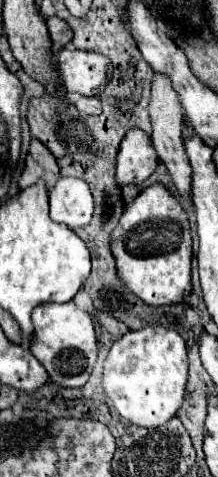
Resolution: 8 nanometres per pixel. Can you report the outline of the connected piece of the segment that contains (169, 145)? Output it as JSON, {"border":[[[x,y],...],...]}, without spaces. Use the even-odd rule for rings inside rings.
{"border":[[[154,73],[152,77],[152,95],[150,95],[150,105],[148,105],[148,113],[150,113],[150,121],[152,121],[152,143],[154,149],[160,157],[160,161],[166,163],[178,191],[190,199],[190,175],[192,175],[192,167],[190,161],[186,157],[184,151],[184,141],[182,141],[182,107],[180,107],[180,99],[176,95],[176,91],[172,89],[172,83],[168,83],[166,75]]]}

